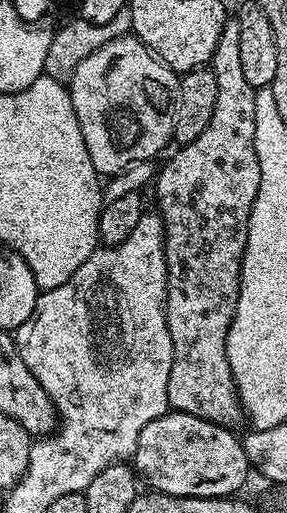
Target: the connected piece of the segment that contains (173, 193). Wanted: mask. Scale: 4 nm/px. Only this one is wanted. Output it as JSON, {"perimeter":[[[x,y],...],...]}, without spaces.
{"perimeter":[[[235,16],[226,17],[225,27],[219,36],[219,44],[215,44],[211,69],[215,72],[215,85],[219,88],[219,96],[215,96],[215,112],[203,128],[203,133],[191,140],[191,144],[174,149],[174,154],[165,162],[165,167],[158,169],[155,174],[157,186],[156,213],[160,214],[165,229],[165,259],[167,260],[167,300],[165,301],[165,315],[167,316],[167,332],[171,332],[171,348],[173,349],[173,363],[171,376],[167,380],[167,400],[169,410],[178,414],[199,416],[208,422],[220,426],[237,428],[243,422],[241,398],[237,395],[237,385],[231,376],[231,364],[227,364],[227,332],[233,319],[233,305],[237,303],[237,293],[241,287],[241,257],[247,244],[247,228],[255,196],[259,192],[259,160],[255,156],[255,96],[257,90],[247,84],[247,76],[243,73],[243,52],[239,49],[239,20]]]}

